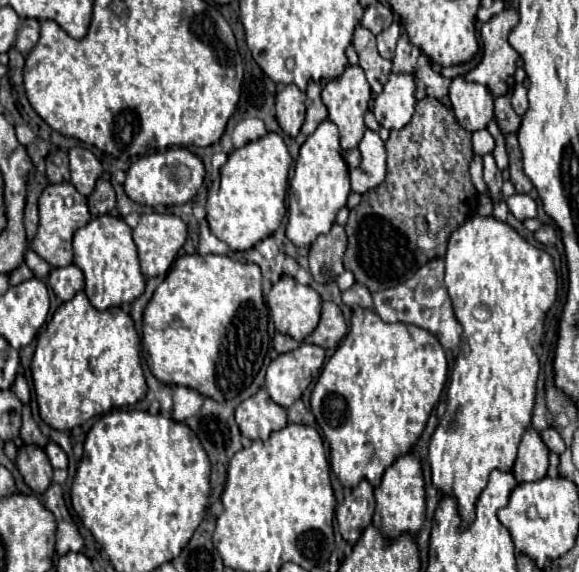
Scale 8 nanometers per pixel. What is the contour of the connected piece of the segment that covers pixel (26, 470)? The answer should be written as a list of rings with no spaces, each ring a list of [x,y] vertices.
[[[24,445],[18,451],[16,467],[22,473],[26,485],[34,493],[42,495],[52,485],[52,467],[50,467],[50,461],[48,461],[44,449],[40,449],[40,447]]]

